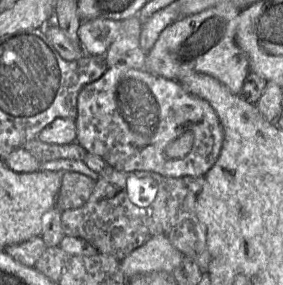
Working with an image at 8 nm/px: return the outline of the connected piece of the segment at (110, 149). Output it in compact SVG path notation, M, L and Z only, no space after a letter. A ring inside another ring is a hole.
M111 67L99 79L81 89L75 122L75 141L87 152L101 157L113 169L149 171L173 178L204 176L217 161L224 137L219 118L209 102L188 93L177 80L128 67ZM184 132L193 135L191 150L182 159L168 158L166 147Z

